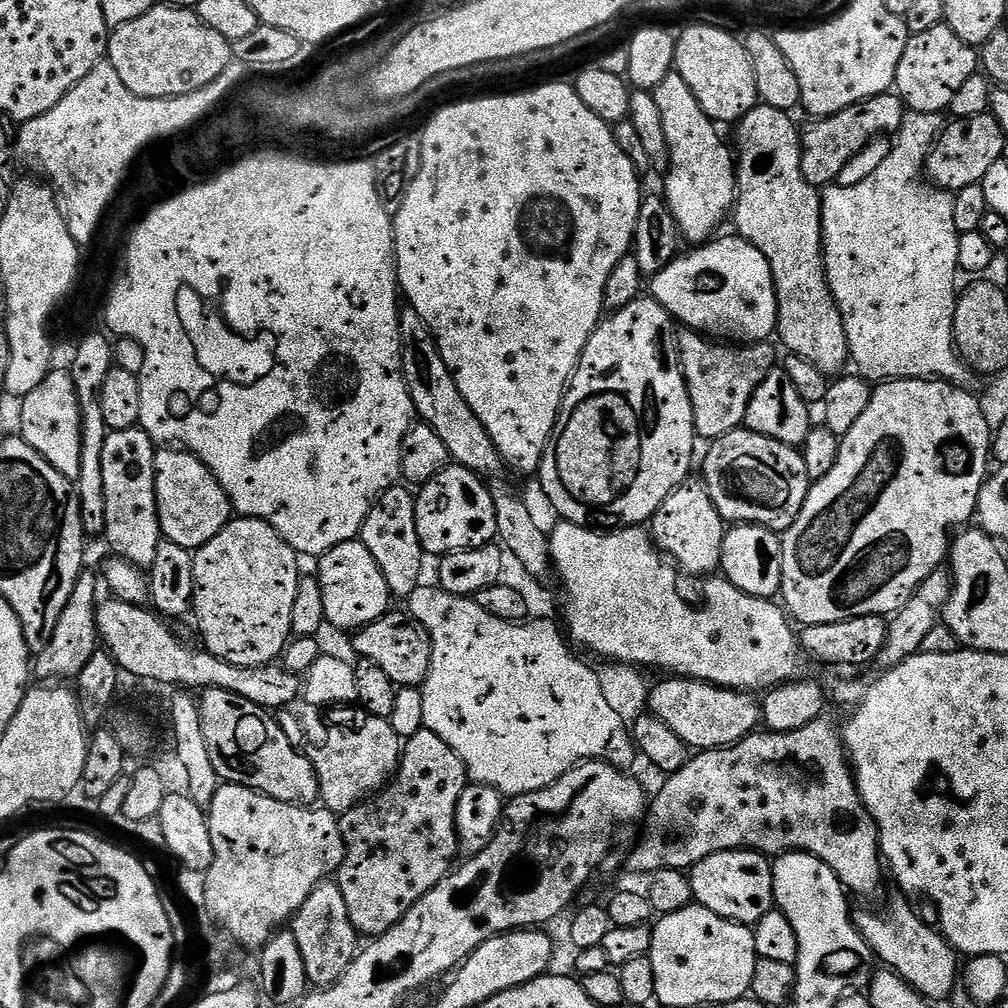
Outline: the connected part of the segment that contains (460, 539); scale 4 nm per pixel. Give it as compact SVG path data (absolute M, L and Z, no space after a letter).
M449 466L443 468L429 484L423 485L416 496L416 525L418 538L429 557L443 558L450 552L461 552L467 548L481 548L497 539L494 522L494 502L487 483L483 484L477 473L468 468Z

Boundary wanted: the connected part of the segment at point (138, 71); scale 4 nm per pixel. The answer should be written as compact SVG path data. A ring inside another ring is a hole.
M167 2L157 3L156 7L142 14L142 18L134 18L134 22L126 22L126 26L115 29L108 37L106 60L118 72L122 86L126 86L130 94L142 98L174 98L197 92L214 82L214 78L233 63L231 43L222 38L222 34L210 30L193 9L172 8Z

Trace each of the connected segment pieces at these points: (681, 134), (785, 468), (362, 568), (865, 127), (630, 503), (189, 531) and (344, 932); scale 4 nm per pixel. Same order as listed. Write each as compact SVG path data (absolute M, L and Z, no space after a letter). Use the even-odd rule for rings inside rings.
M675 70L668 72L666 74L666 78L662 78L662 82L658 82L658 86L651 89L651 94L654 98L654 102L658 102L658 110L662 114L662 130L666 130L666 146L668 147L668 170L666 175L663 177L663 180L665 180L662 195L676 219L681 237L683 237L685 241L693 240L691 243L699 246L713 239L713 237L717 235L716 227L718 227L719 224L727 218L727 216L729 219L730 213L736 207L736 160L734 159L734 152L731 147L728 149L727 146L724 145L724 140L720 137L721 129L717 127L714 121L712 121L706 113L704 113L702 106L698 106L698 98L694 98L694 94L690 90L690 86L686 86L686 81L681 78Z
M741 426L730 434L711 441L707 448L702 479L718 514L725 522L731 522L733 525L758 524L762 528L769 528L771 532L780 534L796 521L806 502L806 494L810 487L804 453L799 447L783 444L774 438L766 438Z
M359 538L347 540L334 550L319 557L320 572L318 579L322 590L322 610L324 619L336 628L352 628L359 630L382 618L389 611L390 593L386 586L386 578L382 578L382 570L378 570L378 562L370 555L370 550Z
M891 91L881 96L866 98L846 110L838 110L833 116L822 116L811 121L812 125L803 129L800 137L802 150L802 174L806 182L817 186L837 183L844 172L844 167L871 142L875 136L894 134L902 126L906 109L904 101Z
M641 298L630 302L630 306L622 306L622 310L605 315L596 325L590 342L586 342L586 350L580 356L580 365L565 391L564 401L560 403L560 413L552 431L552 437L544 451L540 463L538 479L540 488L546 499L552 503L554 511L560 515L561 521L569 524L580 524L583 528L597 530L619 530L621 528L635 528L644 526L651 521L652 516L666 502L666 498L678 487L682 481L689 479L692 468L692 451L698 445L694 410L690 402L688 387L684 381L684 371L680 365L680 341L678 328L672 315L660 303L651 298Z
M176 446L161 447L154 458L154 478L160 531L164 540L195 550L210 542L214 534L227 526L233 515L228 495L218 478L214 478L212 471L194 453Z
M335 879L323 880L302 902L296 915L290 921L290 931L302 950L302 962L306 962L308 983L312 986L336 984L352 965L358 951L358 933L350 922L350 914L346 910L346 898L342 898L342 890Z

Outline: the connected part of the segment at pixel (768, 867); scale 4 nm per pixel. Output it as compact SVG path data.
M751 850L710 854L690 870L692 899L722 918L755 926L767 912L773 911L776 902L772 865L765 853Z

